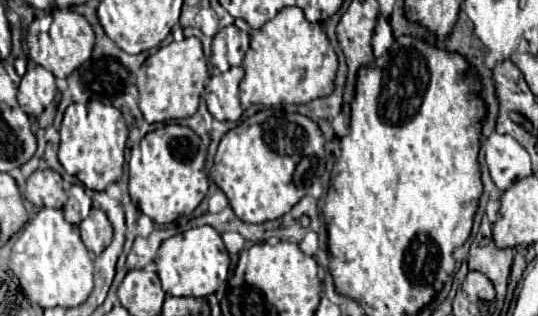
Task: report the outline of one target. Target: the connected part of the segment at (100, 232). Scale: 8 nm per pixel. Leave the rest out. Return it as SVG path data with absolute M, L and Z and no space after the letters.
M92 208L90 216L80 222L80 234L86 248L94 254L100 254L108 242L112 242L112 224L100 208Z

